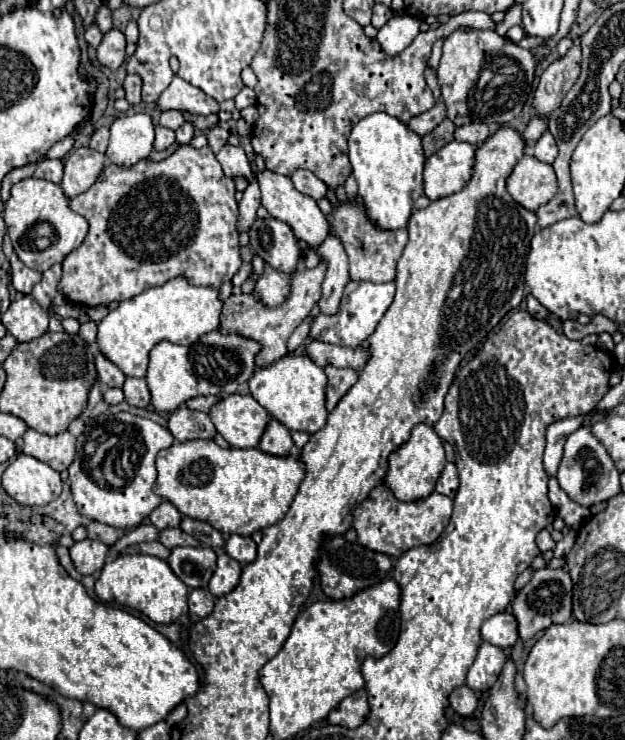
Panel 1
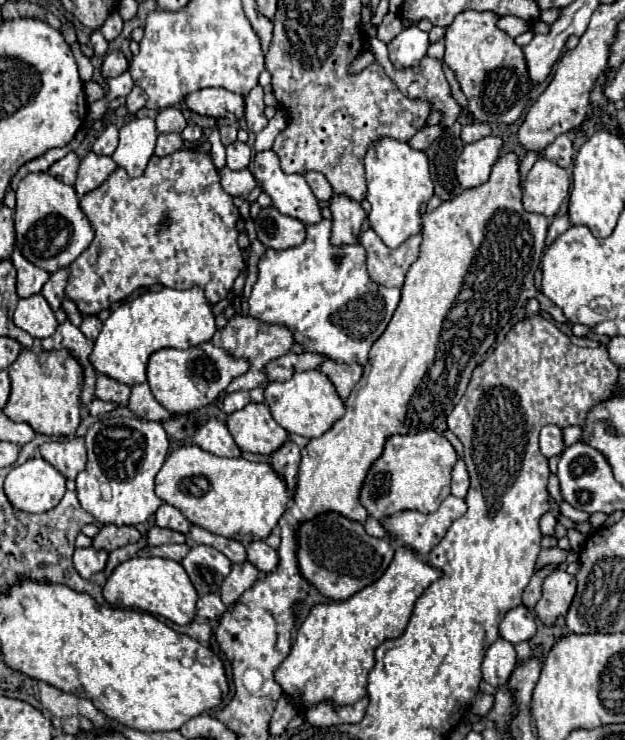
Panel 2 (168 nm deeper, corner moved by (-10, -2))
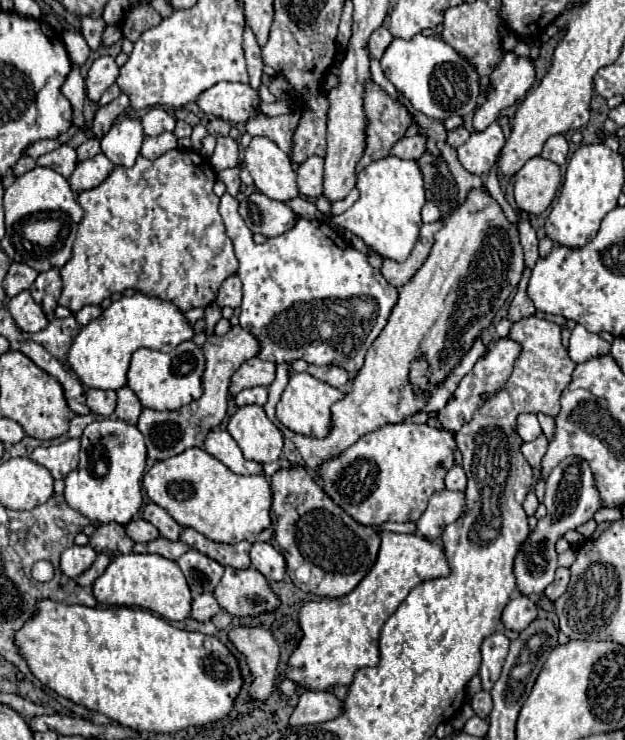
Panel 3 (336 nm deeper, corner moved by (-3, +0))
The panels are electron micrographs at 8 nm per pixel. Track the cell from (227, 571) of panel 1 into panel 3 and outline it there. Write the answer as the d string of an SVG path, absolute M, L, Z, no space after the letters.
M253 566L247 570L225 568L225 574L213 594L223 610L241 618L255 618L281 606L265 576L259 574Z

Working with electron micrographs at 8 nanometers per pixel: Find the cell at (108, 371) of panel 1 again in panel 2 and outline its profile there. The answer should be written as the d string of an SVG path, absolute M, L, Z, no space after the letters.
M98 374L96 380L96 398L106 400L106 402L118 402L118 404L126 404L130 398L130 386L116 382L114 378L106 376L106 374Z

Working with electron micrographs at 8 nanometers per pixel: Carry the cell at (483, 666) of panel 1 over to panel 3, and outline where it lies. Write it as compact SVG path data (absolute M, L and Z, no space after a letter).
M501 632L491 634L491 636L483 642L483 646L481 646L483 662L481 662L481 670L479 670L483 690L489 692L491 686L497 682L507 652L509 652L509 638L507 638L505 634L501 634Z

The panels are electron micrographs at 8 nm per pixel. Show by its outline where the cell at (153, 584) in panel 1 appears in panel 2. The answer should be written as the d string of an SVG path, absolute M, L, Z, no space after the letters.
M130 558L122 562L112 576L108 578L104 586L104 598L112 606L124 606L124 608L138 608L144 612L150 612L154 616L164 616L172 620L174 624L188 624L196 616L196 600L198 594L184 572L182 564L168 560L168 558Z

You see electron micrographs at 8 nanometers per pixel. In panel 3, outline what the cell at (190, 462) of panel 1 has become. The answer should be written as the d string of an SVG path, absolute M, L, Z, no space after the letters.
M189 448L169 460L153 464L143 476L143 488L149 500L163 506L179 526L193 528L213 542L237 544L259 534L271 524L269 480L265 476L233 474L203 448Z

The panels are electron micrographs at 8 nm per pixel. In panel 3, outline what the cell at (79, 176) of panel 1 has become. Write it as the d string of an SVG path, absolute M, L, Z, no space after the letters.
M97 154L95 158L89 158L85 162L79 162L75 172L69 176L69 184L73 192L83 192L99 186L113 170L111 160L105 154Z

